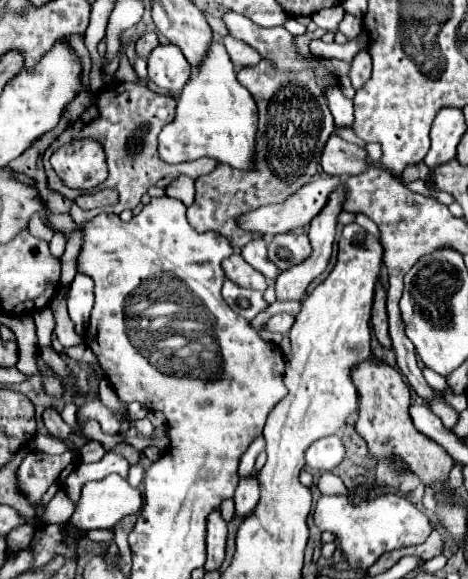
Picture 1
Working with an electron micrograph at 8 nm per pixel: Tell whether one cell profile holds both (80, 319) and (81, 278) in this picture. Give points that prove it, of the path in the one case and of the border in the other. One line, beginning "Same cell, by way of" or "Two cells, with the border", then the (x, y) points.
Same cell, by way of (80, 299)

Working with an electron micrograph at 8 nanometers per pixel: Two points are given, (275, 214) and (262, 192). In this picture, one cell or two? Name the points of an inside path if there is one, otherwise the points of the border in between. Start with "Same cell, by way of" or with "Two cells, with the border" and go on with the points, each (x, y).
Two cells, with the border (244, 215), (245, 213), (254, 211), (255, 209), (258, 209), (262, 206), (284, 203), (289, 197), (291, 197), (291, 195), (294, 195), (295, 193)

